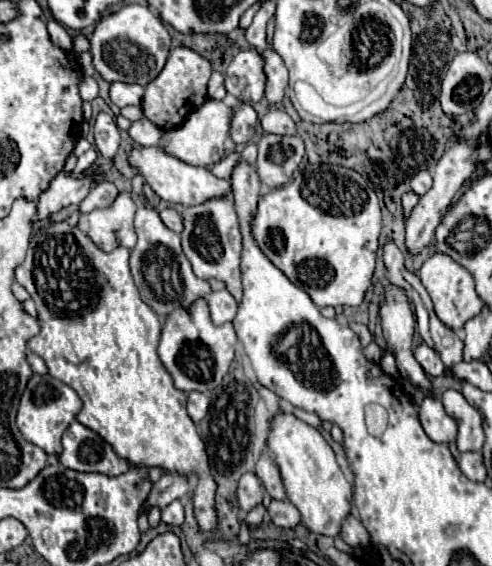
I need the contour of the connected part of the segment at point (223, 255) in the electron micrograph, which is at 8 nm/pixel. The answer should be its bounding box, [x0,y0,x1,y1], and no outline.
[182,195,242,303]

